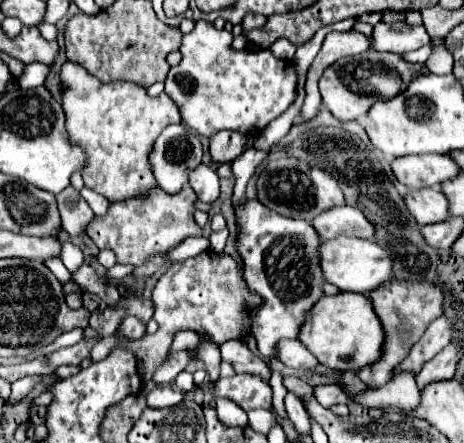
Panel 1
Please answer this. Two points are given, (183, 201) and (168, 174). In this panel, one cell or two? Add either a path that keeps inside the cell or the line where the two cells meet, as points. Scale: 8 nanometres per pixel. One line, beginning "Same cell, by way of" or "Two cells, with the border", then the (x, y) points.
Two cells, with the border (158, 187), (162, 188), (162, 190), (165, 190), (167, 193), (177, 194), (178, 192), (182, 191), (182, 188), (185, 187), (187, 183), (189, 183)

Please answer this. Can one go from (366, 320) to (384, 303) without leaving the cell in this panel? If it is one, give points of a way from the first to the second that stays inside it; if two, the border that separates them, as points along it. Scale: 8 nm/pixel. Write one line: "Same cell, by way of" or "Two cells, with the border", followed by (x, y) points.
Two cells, with the border (357, 373), (362, 371), (362, 368), (378, 363), (383, 354), (383, 347), (385, 347), (385, 328), (382, 321), (378, 318), (369, 295)

